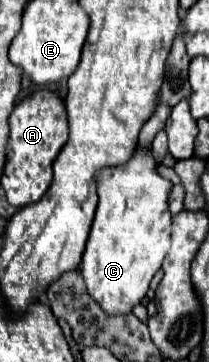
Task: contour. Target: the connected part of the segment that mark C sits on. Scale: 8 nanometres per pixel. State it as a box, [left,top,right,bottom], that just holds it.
[81,144,173,316]

